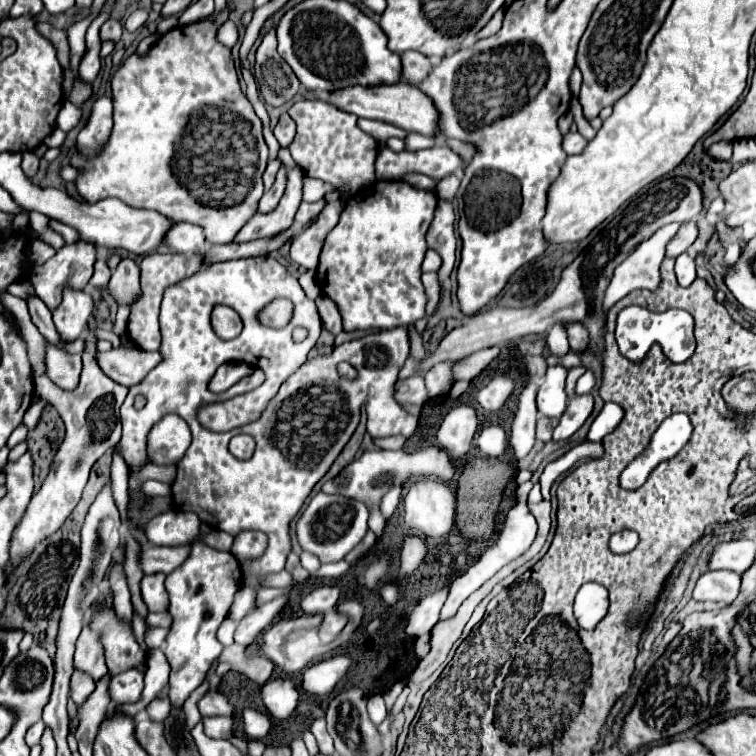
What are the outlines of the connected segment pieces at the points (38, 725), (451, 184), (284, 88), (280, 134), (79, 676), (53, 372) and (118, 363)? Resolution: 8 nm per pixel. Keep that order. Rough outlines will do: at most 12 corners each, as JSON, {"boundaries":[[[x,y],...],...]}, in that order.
{"boundaries":[[[35,722],[27,734],[25,742],[29,746],[39,744],[45,722]],[[455,174],[435,188],[437,198],[451,202],[459,188]],[[275,30],[257,50],[263,100],[287,104],[301,86],[277,52]],[[281,114],[273,134],[281,148],[295,136],[295,122]],[[71,674],[71,698],[79,706],[93,692],[93,678]],[[47,348],[47,376],[63,390],[75,390],[81,356]],[[111,348],[97,360],[131,388],[159,364],[159,352]]]}

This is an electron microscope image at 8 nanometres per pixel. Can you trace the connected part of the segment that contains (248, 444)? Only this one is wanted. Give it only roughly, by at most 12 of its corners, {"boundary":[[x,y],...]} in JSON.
{"boundary":[[239,434],[228,449],[237,459],[247,460],[254,452],[255,441]]}

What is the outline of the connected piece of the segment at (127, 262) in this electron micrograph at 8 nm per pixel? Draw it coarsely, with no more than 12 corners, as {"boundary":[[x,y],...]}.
{"boundary":[[123,258],[107,290],[119,304],[141,294],[139,264]]}

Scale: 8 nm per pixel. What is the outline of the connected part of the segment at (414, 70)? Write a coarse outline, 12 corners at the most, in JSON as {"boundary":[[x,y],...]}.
{"boundary":[[407,50],[401,54],[403,80],[417,84],[429,70],[429,56]]}

